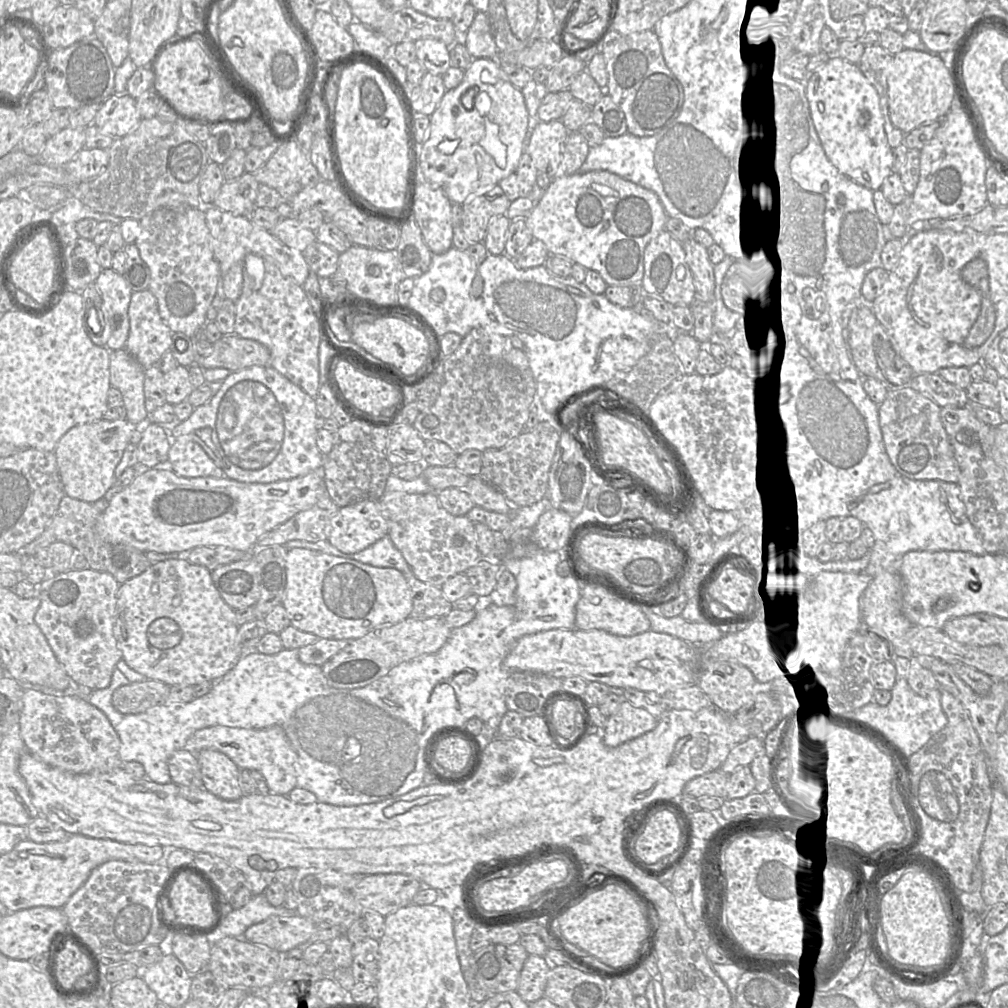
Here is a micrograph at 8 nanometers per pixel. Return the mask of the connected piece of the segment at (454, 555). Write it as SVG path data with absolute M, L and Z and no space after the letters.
M390 491L386 492L379 499L371 499L378 500L379 505L383 509L389 524L388 536L392 540L393 544L396 548L402 553L403 557L407 561L410 566L413 575L422 582L441 587L445 581L447 581L450 577L455 576L457 574L464 573L468 568L475 566L478 561L482 558L476 544L475 530L474 530L474 522L472 522L466 515L464 516L454 516L448 513L445 509L441 507L439 501L437 499L437 492L430 492L426 494L408 494L405 492L399 491Z

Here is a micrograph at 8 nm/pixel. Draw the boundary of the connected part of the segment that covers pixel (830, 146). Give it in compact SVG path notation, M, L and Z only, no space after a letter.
M828 58L803 82L809 115L829 162L851 181L873 192L893 174L895 156L884 128L880 96L857 64Z

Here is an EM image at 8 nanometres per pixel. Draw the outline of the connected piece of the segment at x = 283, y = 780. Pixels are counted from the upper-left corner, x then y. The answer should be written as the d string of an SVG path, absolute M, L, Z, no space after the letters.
M229 726L203 728L189 738L185 749L196 753L203 749L217 750L227 755L240 769L260 772L272 794L288 795L294 788L297 788L297 753L280 726L263 729Z

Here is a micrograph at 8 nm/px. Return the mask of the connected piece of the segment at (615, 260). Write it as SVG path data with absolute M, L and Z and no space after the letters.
M592 171L588 173L575 173L565 177L552 180L537 205L525 219L534 240L544 243L550 255L563 256L587 270L597 272L608 286L634 286L639 285L643 276L644 251L647 245L664 232L666 214L654 193L633 182L625 180L616 174L607 171Z

